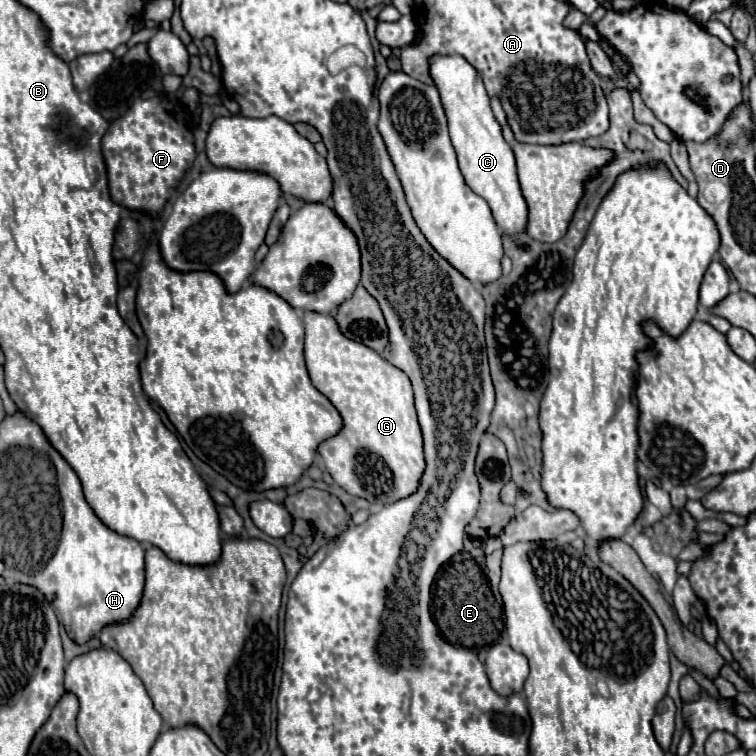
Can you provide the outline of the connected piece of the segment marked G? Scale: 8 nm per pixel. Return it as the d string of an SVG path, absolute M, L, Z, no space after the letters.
M306 311L304 325L306 325L306 367L310 379L314 387L324 397L328 397L328 401L340 411L344 419L342 431L318 447L318 453L324 459L328 473L344 491L366 499L374 507L390 505L392 501L410 497L420 487L420 477L424 473L424 441L414 409L414 393L408 375L398 367L390 365L384 357L380 357L366 345L346 339L338 331L338 325L330 315Z

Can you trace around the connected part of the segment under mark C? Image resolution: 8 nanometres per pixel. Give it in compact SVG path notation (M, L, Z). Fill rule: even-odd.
M462 55L434 57L430 65L430 73L440 91L442 105L448 117L452 145L458 153L458 165L468 187L476 195L486 199L486 203L492 209L496 225L504 233L512 237L520 237L520 233L524 233L528 225L528 205L524 201L524 195L520 193L514 153L510 145L504 141L500 125L492 115L490 97L486 95L480 75Z

